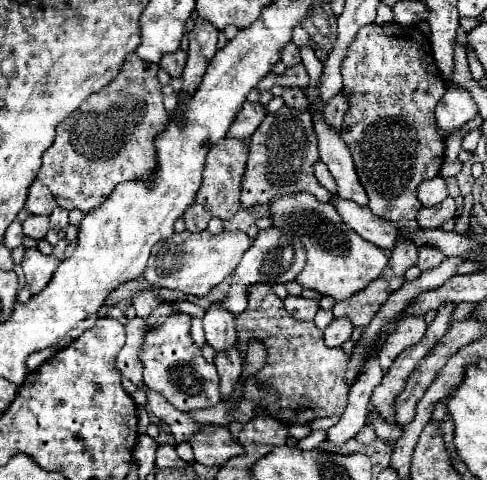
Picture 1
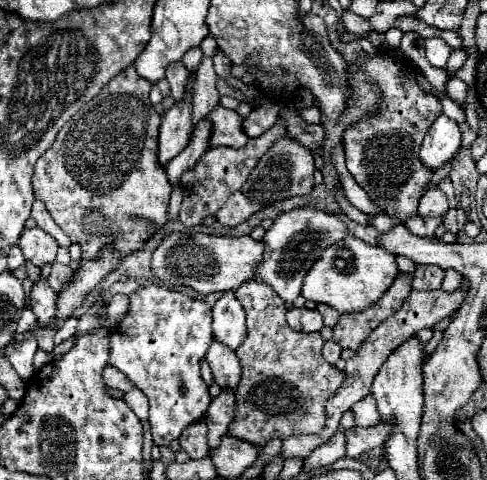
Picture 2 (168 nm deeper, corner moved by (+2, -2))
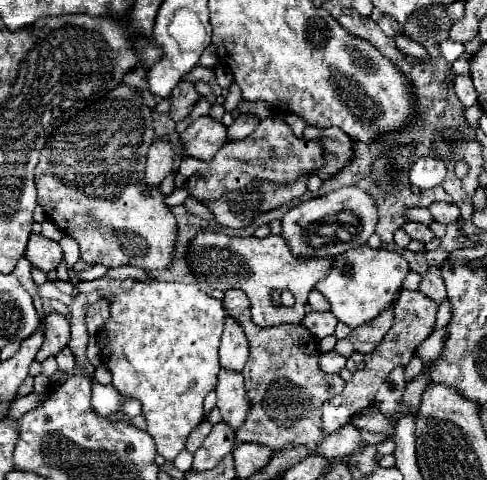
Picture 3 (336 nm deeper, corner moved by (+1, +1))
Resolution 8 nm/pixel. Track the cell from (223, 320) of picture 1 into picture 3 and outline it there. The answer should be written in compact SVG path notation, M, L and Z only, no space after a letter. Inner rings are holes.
M221 368L217 376L215 392L217 392L217 408L221 410L223 420L233 430L237 430L239 424L243 424L243 420L247 418L247 410L249 410L245 388L243 388L243 374Z

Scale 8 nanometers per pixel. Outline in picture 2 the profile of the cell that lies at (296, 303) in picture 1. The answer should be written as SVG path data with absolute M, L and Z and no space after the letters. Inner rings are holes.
M290 309L286 313L286 321L292 329L298 329L298 331L304 331L304 333L316 333L324 327L324 319L322 315L314 309Z

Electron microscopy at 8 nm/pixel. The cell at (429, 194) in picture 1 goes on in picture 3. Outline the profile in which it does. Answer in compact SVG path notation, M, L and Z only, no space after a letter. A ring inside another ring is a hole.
M433 202L429 206L429 212L437 222L443 222L443 224L459 220L459 208L455 204L449 204L449 202Z

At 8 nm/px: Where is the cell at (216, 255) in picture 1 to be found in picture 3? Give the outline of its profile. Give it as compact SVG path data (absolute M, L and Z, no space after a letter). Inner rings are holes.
M199 232L191 238L187 248L187 264L191 272L201 282L209 282L217 290L241 288L247 292L251 300L251 314L257 326L277 326L287 322L301 322L305 316L307 296L313 290L315 282L319 282L327 268L331 268L331 258L327 260L299 260L291 254L285 240L281 236L269 234L267 238L237 238L221 232ZM289 288L295 296L295 304L291 308L275 308L271 304L271 290Z

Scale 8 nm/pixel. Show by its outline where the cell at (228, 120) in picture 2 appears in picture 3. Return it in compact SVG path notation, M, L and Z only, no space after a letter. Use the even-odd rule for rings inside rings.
M211 116L197 118L181 134L181 144L187 146L185 154L201 160L209 160L217 152L217 148L221 148L225 142L227 142L227 126Z

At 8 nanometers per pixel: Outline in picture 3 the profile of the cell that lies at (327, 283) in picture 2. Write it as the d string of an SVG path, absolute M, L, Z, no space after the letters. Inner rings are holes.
M363 244L349 250L347 254L335 256L331 270L325 274L323 280L315 284L315 290L329 300L331 312L337 316L337 320L349 324L349 328L357 328L359 324L371 322L381 310L393 304L407 272L409 264L399 252L391 252L385 248L373 250Z

